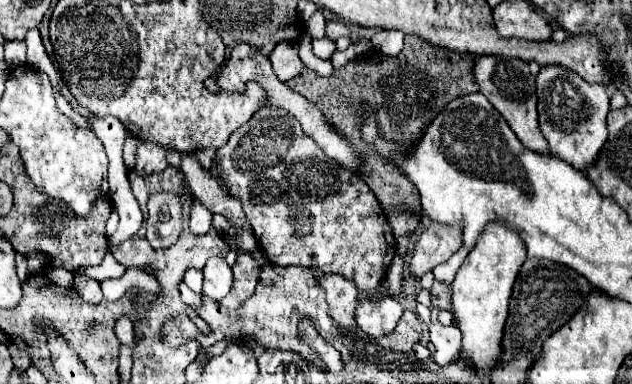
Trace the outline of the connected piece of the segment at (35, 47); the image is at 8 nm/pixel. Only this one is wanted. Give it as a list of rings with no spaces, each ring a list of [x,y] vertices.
[[[31,29],[25,37],[25,43],[27,43],[27,65],[37,69],[37,71],[43,71],[49,75],[49,80],[53,88],[55,88],[61,94],[61,86],[59,85],[59,70],[57,67],[49,61],[47,53],[45,53],[45,47],[43,47],[43,41],[41,41],[41,35],[37,29]]]

